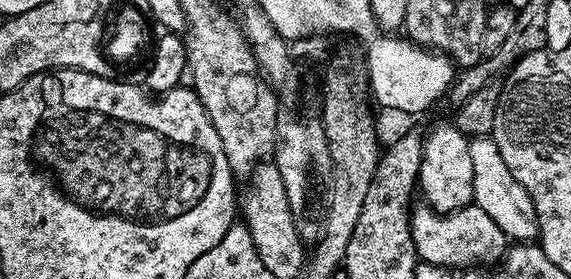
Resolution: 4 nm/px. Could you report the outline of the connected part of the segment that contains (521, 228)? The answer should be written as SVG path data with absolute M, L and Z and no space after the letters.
M491 135L469 139L468 145L470 158L474 162L474 203L486 210L486 214L490 214L494 222L498 222L509 241L535 241L540 234L540 223L534 210L534 202L530 194L526 194L522 182L518 182L518 178L510 174L510 166L502 162L502 154L498 154L498 146L493 142Z

